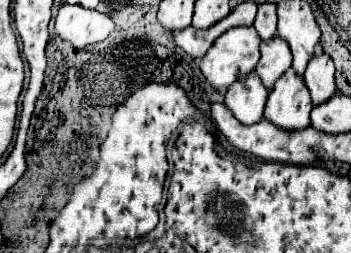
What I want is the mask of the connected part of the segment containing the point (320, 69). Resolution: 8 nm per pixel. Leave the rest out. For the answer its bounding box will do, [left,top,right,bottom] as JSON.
[303,53,335,105]

